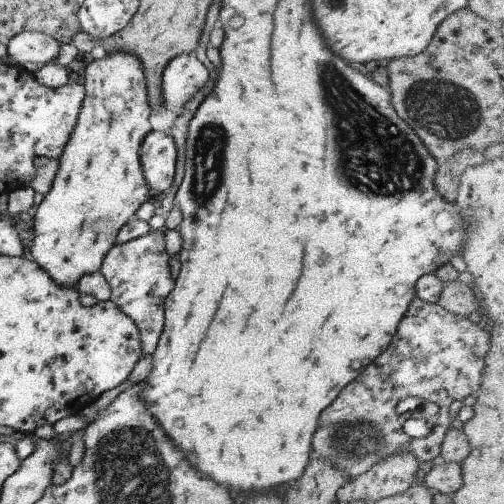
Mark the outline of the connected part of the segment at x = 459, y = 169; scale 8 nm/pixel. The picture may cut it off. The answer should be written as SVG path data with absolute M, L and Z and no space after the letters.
M461 150L444 164L437 165L433 178L433 187L437 195L447 203L454 204L462 173L467 168L483 165L485 162L483 154Z

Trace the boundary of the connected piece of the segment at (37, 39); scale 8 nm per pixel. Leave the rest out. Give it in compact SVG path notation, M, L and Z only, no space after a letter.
M23 31L5 44L6 58L18 66L25 62L45 64L57 58L60 45L54 38L49 38L45 34Z

